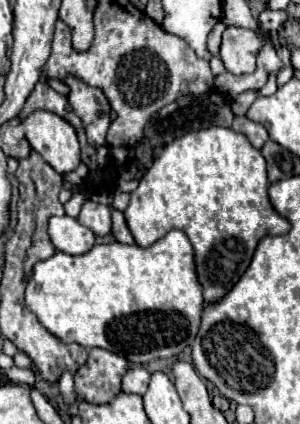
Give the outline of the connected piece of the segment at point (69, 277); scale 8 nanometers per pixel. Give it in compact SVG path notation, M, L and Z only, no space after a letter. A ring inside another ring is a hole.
M172 230L148 248L112 242L96 244L90 252L80 256L56 250L50 258L34 264L26 284L26 306L50 334L66 344L76 342L84 348L96 346L124 356L128 362L146 364L156 358L176 356L192 344L200 326L204 300L194 270L194 248L182 230Z

